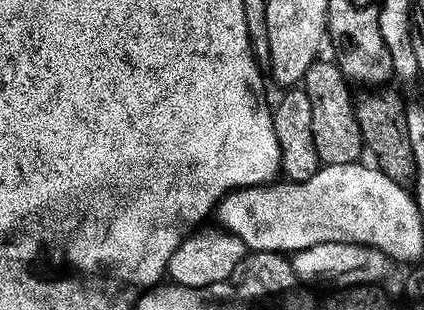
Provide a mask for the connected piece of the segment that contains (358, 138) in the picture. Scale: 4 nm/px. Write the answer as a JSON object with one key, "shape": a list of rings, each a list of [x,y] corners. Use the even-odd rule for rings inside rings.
{"shape":[[[319,58],[314,61],[314,65],[306,71],[306,78],[304,81],[304,87],[308,94],[308,102],[312,102],[312,138],[316,142],[316,154],[318,155],[319,161],[323,165],[327,164],[357,164],[363,159],[364,156],[364,145],[362,143],[362,131],[358,125],[358,120],[354,117],[354,104],[352,103],[352,96],[350,100],[350,88],[351,85],[348,83],[346,76],[342,73],[341,68],[338,67],[337,63],[333,59],[325,60],[325,58]]]}

